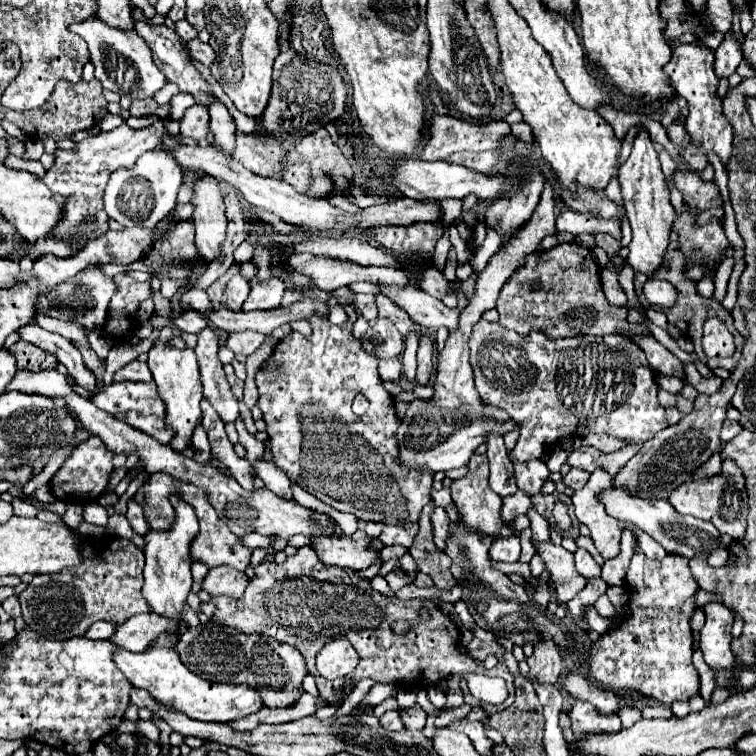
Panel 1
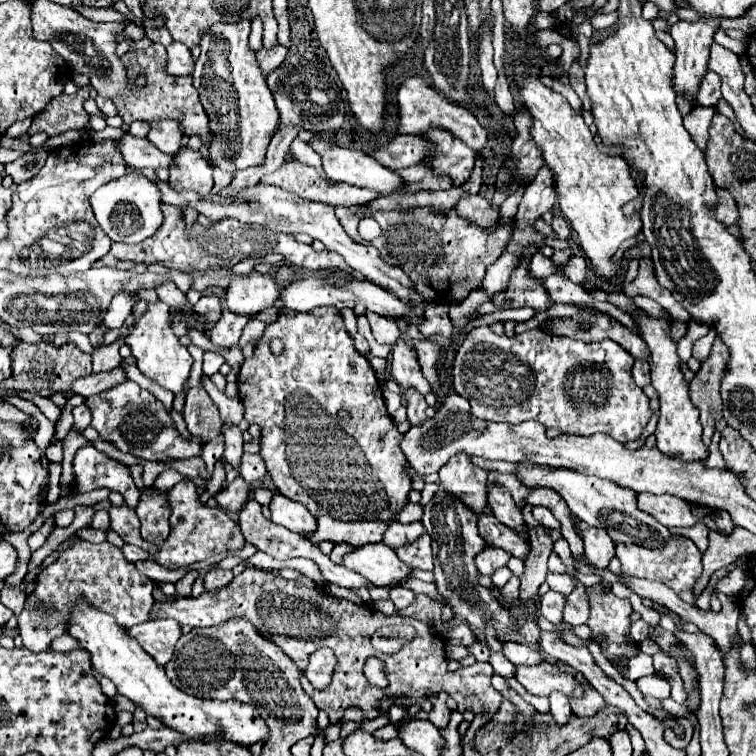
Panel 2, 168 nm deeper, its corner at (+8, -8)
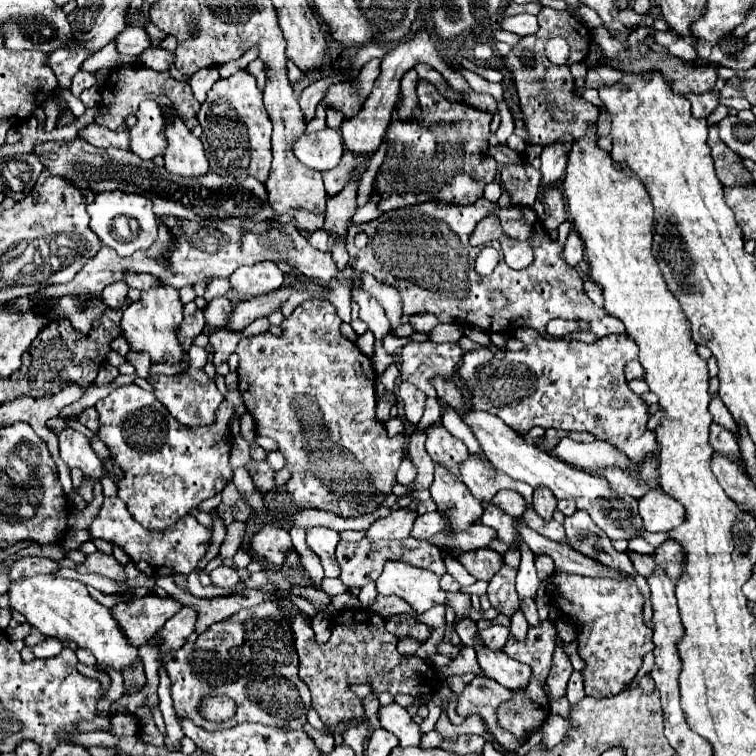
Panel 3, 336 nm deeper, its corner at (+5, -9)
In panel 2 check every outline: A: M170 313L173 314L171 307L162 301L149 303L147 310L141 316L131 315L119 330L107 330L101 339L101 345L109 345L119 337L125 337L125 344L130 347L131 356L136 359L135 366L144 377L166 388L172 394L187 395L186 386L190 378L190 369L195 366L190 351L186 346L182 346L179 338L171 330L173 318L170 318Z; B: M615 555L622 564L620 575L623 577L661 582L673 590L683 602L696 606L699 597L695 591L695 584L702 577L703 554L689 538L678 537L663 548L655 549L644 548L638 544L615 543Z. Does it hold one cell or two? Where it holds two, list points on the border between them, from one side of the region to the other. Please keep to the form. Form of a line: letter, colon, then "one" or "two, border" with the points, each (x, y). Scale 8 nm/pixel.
A: one
B: one

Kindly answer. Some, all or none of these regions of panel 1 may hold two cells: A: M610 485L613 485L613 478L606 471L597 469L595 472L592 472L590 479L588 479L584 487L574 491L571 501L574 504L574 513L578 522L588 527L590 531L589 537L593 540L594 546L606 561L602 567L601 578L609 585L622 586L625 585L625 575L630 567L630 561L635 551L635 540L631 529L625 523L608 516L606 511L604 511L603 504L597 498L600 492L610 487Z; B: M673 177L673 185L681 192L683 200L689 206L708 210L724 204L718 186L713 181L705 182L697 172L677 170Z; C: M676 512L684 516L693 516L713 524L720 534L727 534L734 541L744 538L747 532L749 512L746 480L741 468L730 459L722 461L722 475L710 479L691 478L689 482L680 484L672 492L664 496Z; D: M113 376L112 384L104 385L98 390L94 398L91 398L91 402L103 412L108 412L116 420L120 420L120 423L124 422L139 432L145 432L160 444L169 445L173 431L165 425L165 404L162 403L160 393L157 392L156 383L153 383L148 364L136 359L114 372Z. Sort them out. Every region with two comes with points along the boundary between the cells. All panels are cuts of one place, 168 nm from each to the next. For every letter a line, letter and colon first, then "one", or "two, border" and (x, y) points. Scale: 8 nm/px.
A: two, border (627, 527), (620, 536), (619, 552), (606, 561)
B: one
C: one
D: two, border (114, 381), (133, 381), (152, 382)

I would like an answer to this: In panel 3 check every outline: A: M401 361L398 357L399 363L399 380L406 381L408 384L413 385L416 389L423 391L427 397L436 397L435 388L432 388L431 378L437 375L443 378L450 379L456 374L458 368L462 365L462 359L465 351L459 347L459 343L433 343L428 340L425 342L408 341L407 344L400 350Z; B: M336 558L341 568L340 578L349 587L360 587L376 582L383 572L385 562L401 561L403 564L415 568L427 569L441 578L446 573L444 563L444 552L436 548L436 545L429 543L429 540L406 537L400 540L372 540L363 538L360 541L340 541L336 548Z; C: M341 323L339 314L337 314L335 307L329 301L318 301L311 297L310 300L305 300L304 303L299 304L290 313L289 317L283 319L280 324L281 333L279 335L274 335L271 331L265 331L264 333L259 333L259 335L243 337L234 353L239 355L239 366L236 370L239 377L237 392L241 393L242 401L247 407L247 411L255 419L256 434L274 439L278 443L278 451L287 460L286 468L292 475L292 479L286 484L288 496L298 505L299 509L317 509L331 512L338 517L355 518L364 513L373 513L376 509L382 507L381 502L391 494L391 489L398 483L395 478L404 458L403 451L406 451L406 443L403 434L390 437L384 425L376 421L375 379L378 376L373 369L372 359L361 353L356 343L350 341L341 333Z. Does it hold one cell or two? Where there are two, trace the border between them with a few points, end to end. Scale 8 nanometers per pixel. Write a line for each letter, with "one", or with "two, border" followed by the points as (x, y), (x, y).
A: one
B: one
C: one

